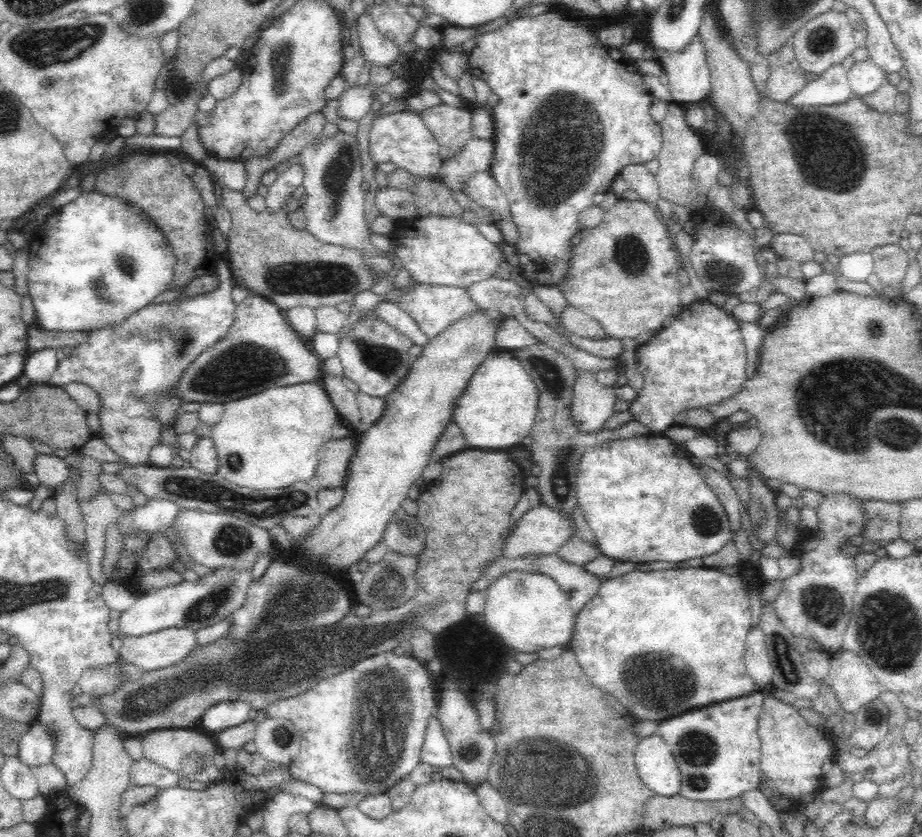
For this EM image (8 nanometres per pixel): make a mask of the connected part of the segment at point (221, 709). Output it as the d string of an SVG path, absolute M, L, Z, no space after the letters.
M243 700L219 702L208 708L198 723L208 732L222 732L226 728L246 722L250 709L252 706Z

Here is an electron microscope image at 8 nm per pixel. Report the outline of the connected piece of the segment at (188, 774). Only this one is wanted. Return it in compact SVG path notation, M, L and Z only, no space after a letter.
M156 729L140 736L143 746L143 757L151 760L180 778L191 783L206 782L207 784L218 782L223 776L214 764L214 755L220 752L212 738L204 734L187 729Z

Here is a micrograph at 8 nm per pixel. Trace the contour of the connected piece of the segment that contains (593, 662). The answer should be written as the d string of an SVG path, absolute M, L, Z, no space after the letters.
M703 566L680 570L634 570L618 578L604 578L596 594L576 615L575 630L567 650L576 655L588 680L612 695L634 718L659 722L756 690L743 661L751 625L750 601L740 573L729 576Z

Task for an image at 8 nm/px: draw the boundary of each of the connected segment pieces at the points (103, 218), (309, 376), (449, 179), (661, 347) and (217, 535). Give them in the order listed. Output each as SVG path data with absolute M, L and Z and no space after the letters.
M95 189L89 192L82 191L78 198L58 207L44 218L30 240L29 251L27 293L32 299L35 308L35 319L40 324L40 328L50 331L86 331L88 334L97 328L104 328L125 319L135 310L148 306L153 302L154 298L168 290L168 284L171 283L176 262L171 246L165 242L161 232L151 222L145 220L145 216L143 216L143 212L139 208L134 208L119 198L100 194Z
M251 293L236 305L234 324L228 334L216 344L206 348L193 361L192 364L180 375L176 381L173 394L182 402L230 402L250 394L256 394L264 388L272 386L292 386L304 384L320 378L321 362L308 343L288 324L284 311L266 297Z
M472 137L464 149L450 161L442 162L436 178L445 186L463 192L465 182L478 171L490 169L494 157L494 140Z
M696 300L690 306L682 307L681 315L676 315L674 321L671 322L668 327L659 329L653 337L650 337L645 343L638 346L636 356L638 370L640 374L642 374L645 383L636 398L632 402L629 402L628 411L634 415L634 420L641 422L644 426L648 426L651 430L651 434L654 435L664 435L664 432L674 425L673 418L675 414L678 414L678 411L689 408L707 408L707 406L711 404L716 404L721 400L730 398L730 396L740 392L744 381L748 380L746 378L746 373L744 373L746 370L746 347L742 338L742 333L740 333L740 323L738 323L738 319L732 313L730 314L730 312L711 303L709 300Z
M183 509L170 526L182 536L182 546L190 557L212 571L250 571L262 554L269 556L276 548L276 542L268 529L259 528L228 513Z

